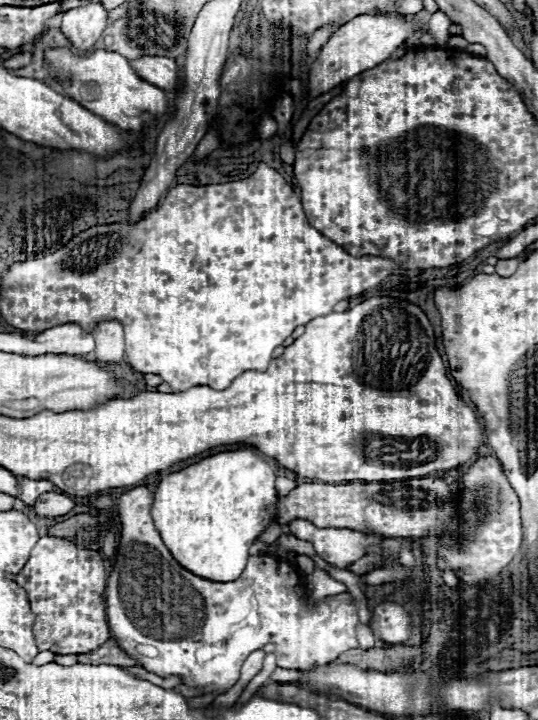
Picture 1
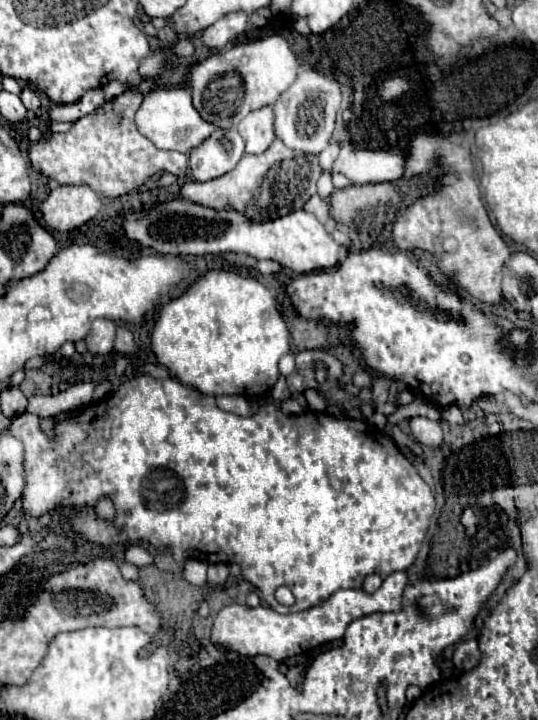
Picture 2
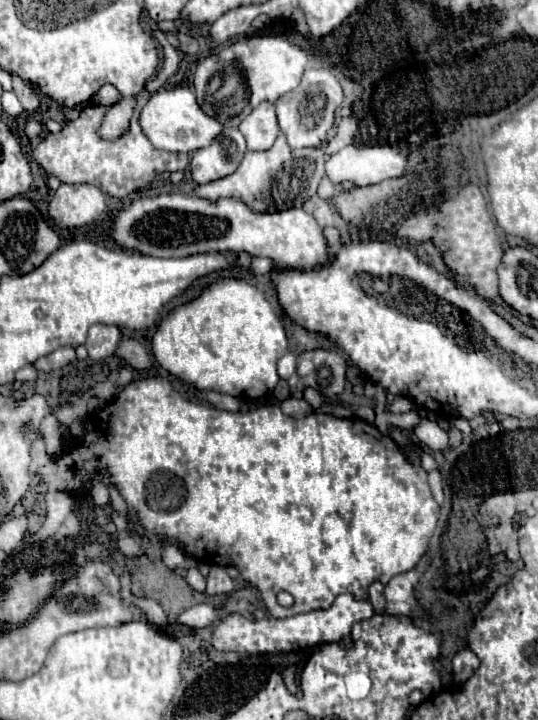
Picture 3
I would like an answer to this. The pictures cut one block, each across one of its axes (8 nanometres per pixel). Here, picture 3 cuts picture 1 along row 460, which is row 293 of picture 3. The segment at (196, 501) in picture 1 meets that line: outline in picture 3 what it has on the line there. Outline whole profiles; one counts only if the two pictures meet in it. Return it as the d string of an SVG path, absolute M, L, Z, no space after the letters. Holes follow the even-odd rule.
M218 278L194 300L162 318L152 336L152 352L174 378L198 390L262 398L278 384L276 362L288 352L288 340L262 290L240 278Z

